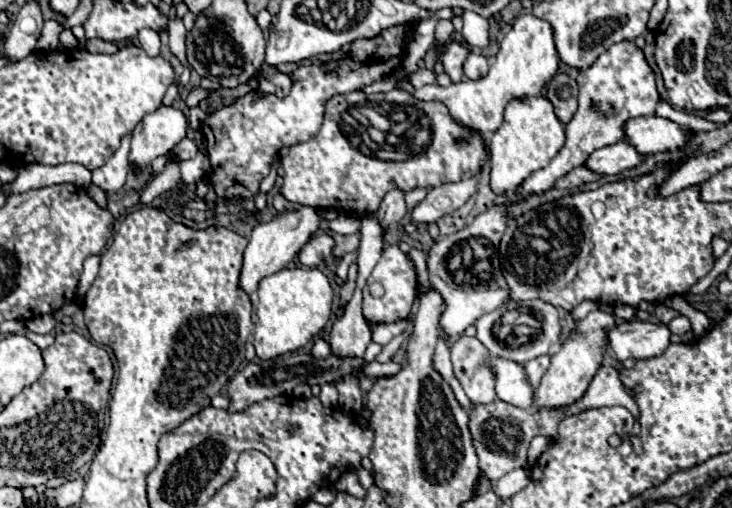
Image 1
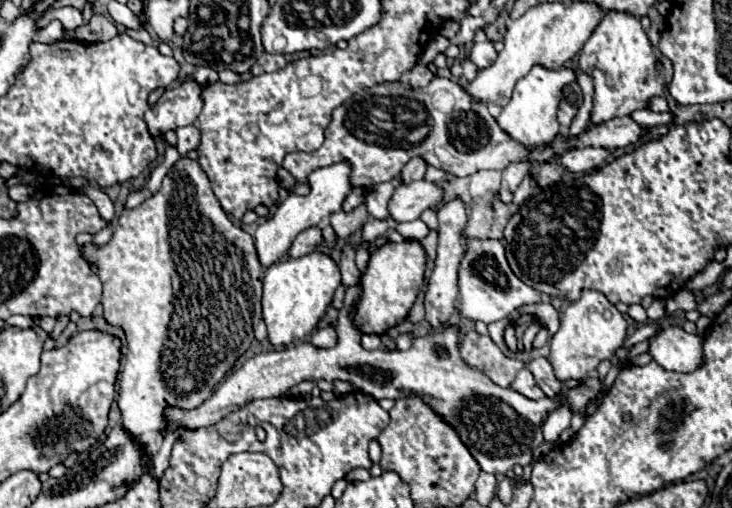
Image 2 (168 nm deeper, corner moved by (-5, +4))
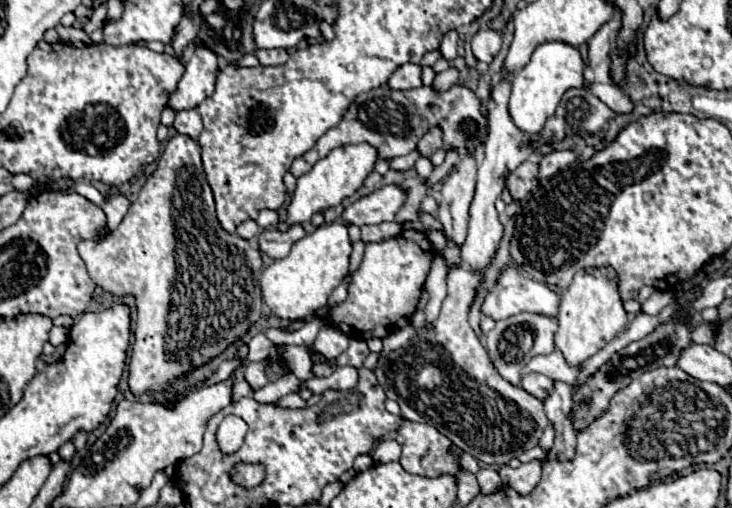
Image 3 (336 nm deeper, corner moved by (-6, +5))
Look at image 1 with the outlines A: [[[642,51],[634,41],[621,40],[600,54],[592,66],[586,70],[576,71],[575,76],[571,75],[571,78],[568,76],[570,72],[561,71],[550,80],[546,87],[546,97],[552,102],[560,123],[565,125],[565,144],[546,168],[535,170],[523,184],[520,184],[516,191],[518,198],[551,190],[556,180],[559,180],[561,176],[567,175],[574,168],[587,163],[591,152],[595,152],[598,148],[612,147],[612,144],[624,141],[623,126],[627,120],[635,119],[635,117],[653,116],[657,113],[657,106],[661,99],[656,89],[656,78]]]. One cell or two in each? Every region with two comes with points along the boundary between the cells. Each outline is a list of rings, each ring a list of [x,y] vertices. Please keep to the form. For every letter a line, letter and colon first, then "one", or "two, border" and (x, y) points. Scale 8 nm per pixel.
A: two, border (575, 76), (574, 79), (578, 90), (576, 111), (565, 125)

